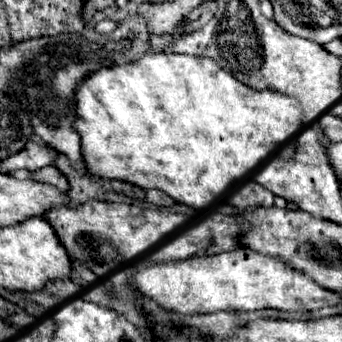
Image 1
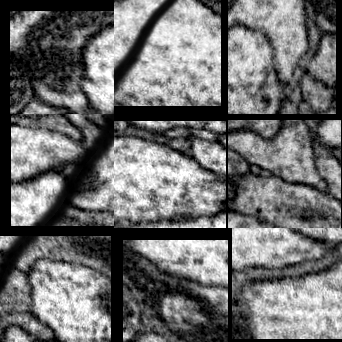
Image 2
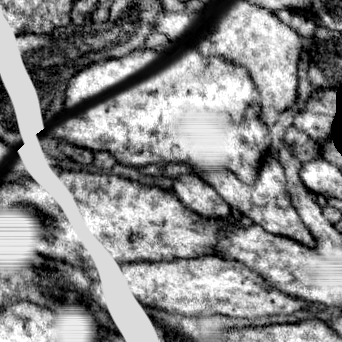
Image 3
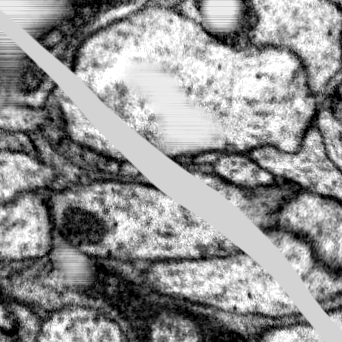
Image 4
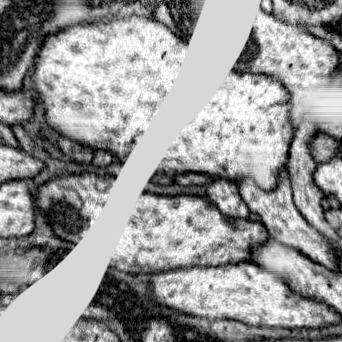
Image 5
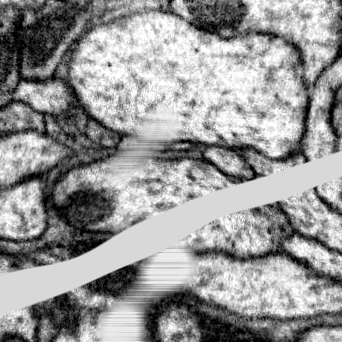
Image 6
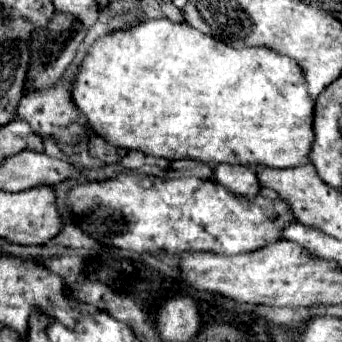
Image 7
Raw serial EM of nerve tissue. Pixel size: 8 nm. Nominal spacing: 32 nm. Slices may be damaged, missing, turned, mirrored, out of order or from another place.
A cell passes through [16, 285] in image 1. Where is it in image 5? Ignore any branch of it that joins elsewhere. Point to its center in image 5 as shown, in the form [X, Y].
[4, 212]

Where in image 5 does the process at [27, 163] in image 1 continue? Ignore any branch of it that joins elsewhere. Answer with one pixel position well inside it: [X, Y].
[10, 110]

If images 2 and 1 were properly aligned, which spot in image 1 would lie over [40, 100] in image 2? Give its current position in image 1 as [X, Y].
[41, 140]

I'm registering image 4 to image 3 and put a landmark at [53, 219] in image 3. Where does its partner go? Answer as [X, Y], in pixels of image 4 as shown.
[99, 220]

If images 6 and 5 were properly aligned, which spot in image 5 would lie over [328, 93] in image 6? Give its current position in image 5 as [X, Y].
[315, 126]

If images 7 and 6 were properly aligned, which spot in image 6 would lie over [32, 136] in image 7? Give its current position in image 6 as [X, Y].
[35, 116]

